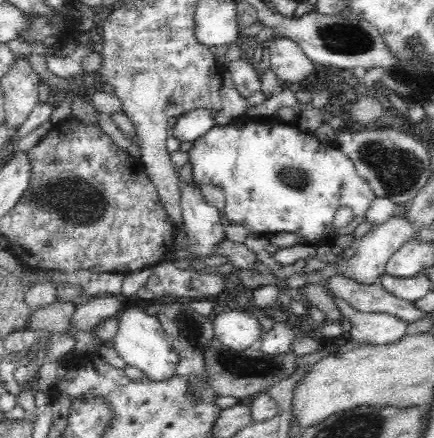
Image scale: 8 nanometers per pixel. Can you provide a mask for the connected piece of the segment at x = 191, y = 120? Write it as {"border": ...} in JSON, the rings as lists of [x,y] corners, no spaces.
{"border":[[[196,109],[187,115],[178,117],[174,127],[168,134],[174,136],[180,142],[193,142],[196,138],[203,136],[212,126],[213,113],[211,110]]]}

